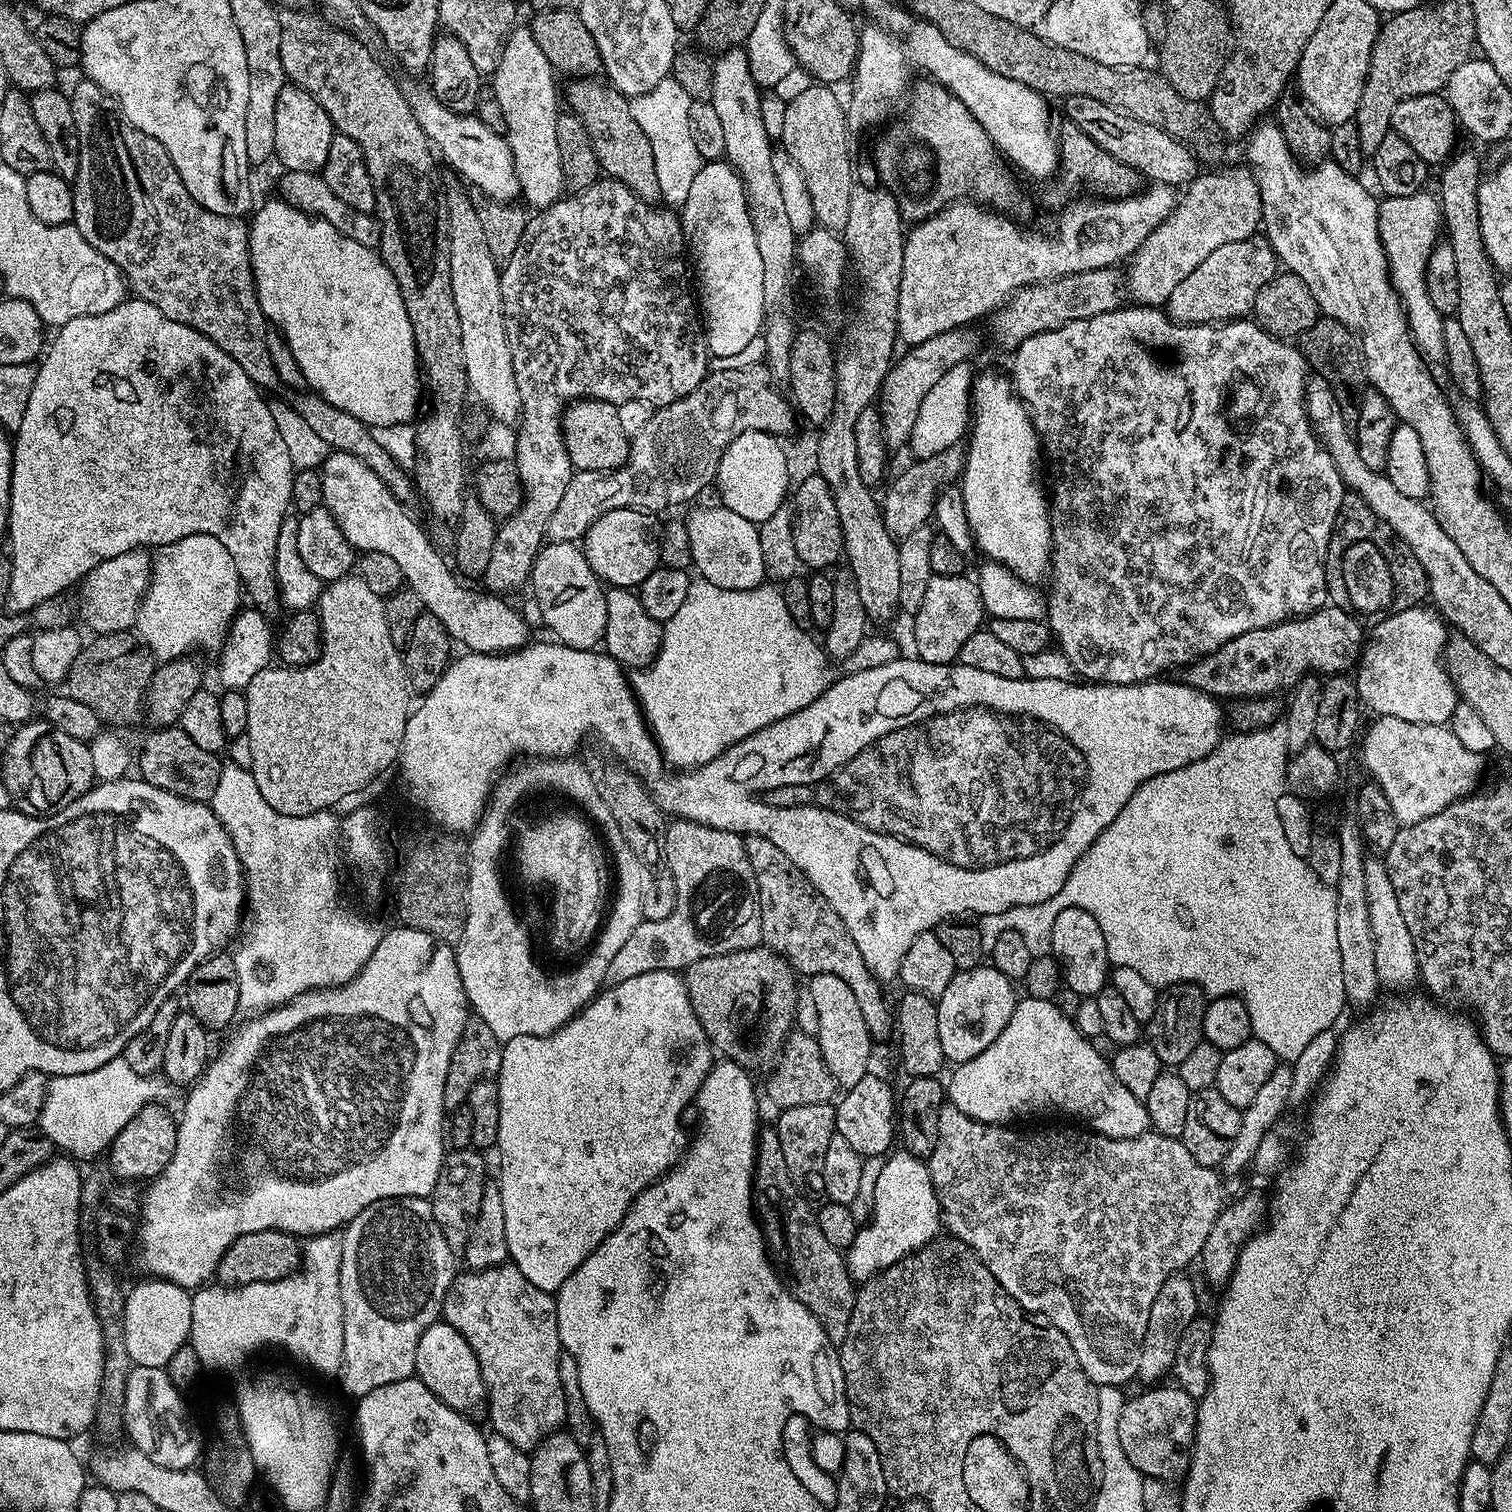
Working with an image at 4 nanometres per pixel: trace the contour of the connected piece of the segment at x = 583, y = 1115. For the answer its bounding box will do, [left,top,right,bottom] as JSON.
[496,972,713,1294]

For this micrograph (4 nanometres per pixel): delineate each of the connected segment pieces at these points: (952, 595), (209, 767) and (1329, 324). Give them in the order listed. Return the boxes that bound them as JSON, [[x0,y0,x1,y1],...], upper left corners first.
[[912,576,986,664],[139,726,222,801],[1302,318,1370,426]]

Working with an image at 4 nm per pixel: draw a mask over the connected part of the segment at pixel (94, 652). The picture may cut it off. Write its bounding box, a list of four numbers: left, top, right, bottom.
[66,631,158,730]

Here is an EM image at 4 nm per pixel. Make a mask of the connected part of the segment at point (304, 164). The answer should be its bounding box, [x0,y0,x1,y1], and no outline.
[274,86,333,173]

